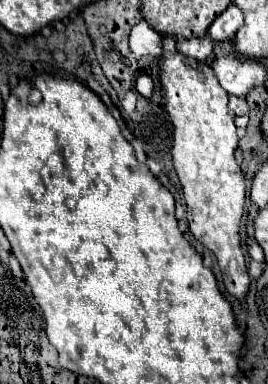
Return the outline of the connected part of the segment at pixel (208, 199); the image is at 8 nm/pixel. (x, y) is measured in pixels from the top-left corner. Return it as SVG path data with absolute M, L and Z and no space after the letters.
M163 34L163 54L159 58L159 84L167 116L173 124L171 156L187 204L189 230L217 256L227 292L243 300L249 288L239 234L245 206L245 178L233 156L239 140L233 124L235 114L227 106L227 94L219 86L213 68L181 54L175 38L167 34Z

